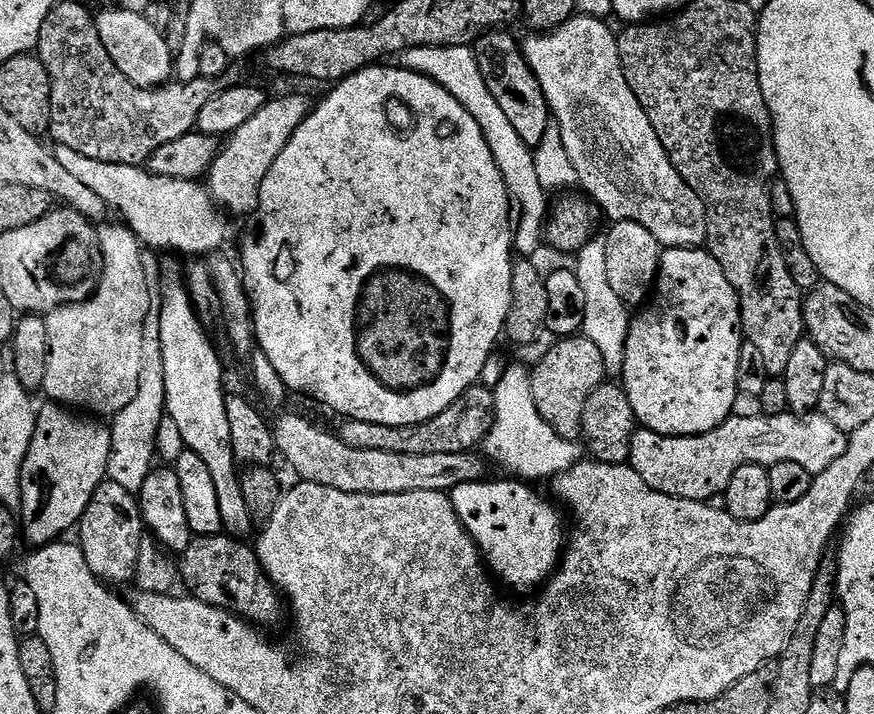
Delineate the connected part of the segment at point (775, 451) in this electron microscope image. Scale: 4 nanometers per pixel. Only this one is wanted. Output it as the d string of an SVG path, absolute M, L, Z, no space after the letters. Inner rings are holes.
M785 414L783 416L759 416L758 418L738 418L729 416L714 430L710 430L701 436L667 436L658 434L654 430L643 426L637 427L634 438L630 442L630 458L628 464L636 471L638 478L646 482L654 490L662 494L670 494L674 498L686 498L687 500L711 501L711 496L719 497L734 478L734 473L747 464L762 464L771 466L778 462L798 462L798 466L810 470L814 477L822 474L848 449L849 433L838 430L834 422L830 422L825 416L809 414L797 416Z

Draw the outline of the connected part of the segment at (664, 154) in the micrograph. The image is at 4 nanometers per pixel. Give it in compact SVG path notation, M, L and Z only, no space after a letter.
M577 14L565 22L562 27L555 28L552 32L529 35L529 40L525 39L522 44L526 62L530 66L530 70L534 70L534 78L538 78L538 86L542 86L542 94L546 94L551 119L561 130L566 154L570 154L570 162L574 162L574 170L580 179L579 187L603 215L605 212L609 216L609 221L633 220L638 222L642 226L646 226L646 230L650 230L650 234L654 234L654 238L658 238L658 242L664 248L698 248L707 245L708 219L702 198L698 198L698 194L694 194L694 190L690 190L690 186L682 178L682 174L678 174L678 170L674 170L668 152L662 146L650 118L646 118L646 110L642 110L634 90L630 90L630 82L626 82L626 74L622 70L622 58L618 50L617 33L615 31L612 33L606 25L604 20L595 20L592 16Z

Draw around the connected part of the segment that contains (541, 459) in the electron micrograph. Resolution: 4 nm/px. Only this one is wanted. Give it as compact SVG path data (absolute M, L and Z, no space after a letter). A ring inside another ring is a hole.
M519 362L513 363L513 365L513 368L506 369L501 374L500 381L494 384L496 394L494 398L494 418L492 419L492 428L488 431L488 437L484 439L482 452L489 461L492 459L494 463L501 464L508 471L505 473L511 474L513 477L523 478L528 482L537 482L536 480L544 479L547 481L549 478L562 475L563 472L569 472L575 464L580 463L582 448L577 441L562 439L548 425L546 418L542 418L542 414L538 414L538 406L534 406L531 371Z

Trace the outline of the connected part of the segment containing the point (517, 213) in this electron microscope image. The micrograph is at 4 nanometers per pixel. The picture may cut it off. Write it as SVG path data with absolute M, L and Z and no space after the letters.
M471 47L411 48L402 53L402 64L403 67L408 68L412 72L417 72L434 82L438 82L438 86L442 86L442 90L454 94L454 98L458 98L458 102L462 102L462 106L466 110L470 110L474 122L478 122L478 126L482 126L482 134L490 146L490 154L494 154L494 162L498 166L498 174L502 174L502 182L506 182L506 190L508 191L514 217L515 251L524 258L535 257L534 254L539 250L540 243L543 245L546 240L546 219L550 210L550 196L549 193L544 191L542 182L538 182L538 174L534 171L533 149L528 148L526 142L522 142L522 138L518 138L514 126L510 126L506 113L502 111L502 106L498 106L498 98L494 98L494 94L490 94L490 86L486 86L486 78L482 78L482 70L478 70L475 51Z

